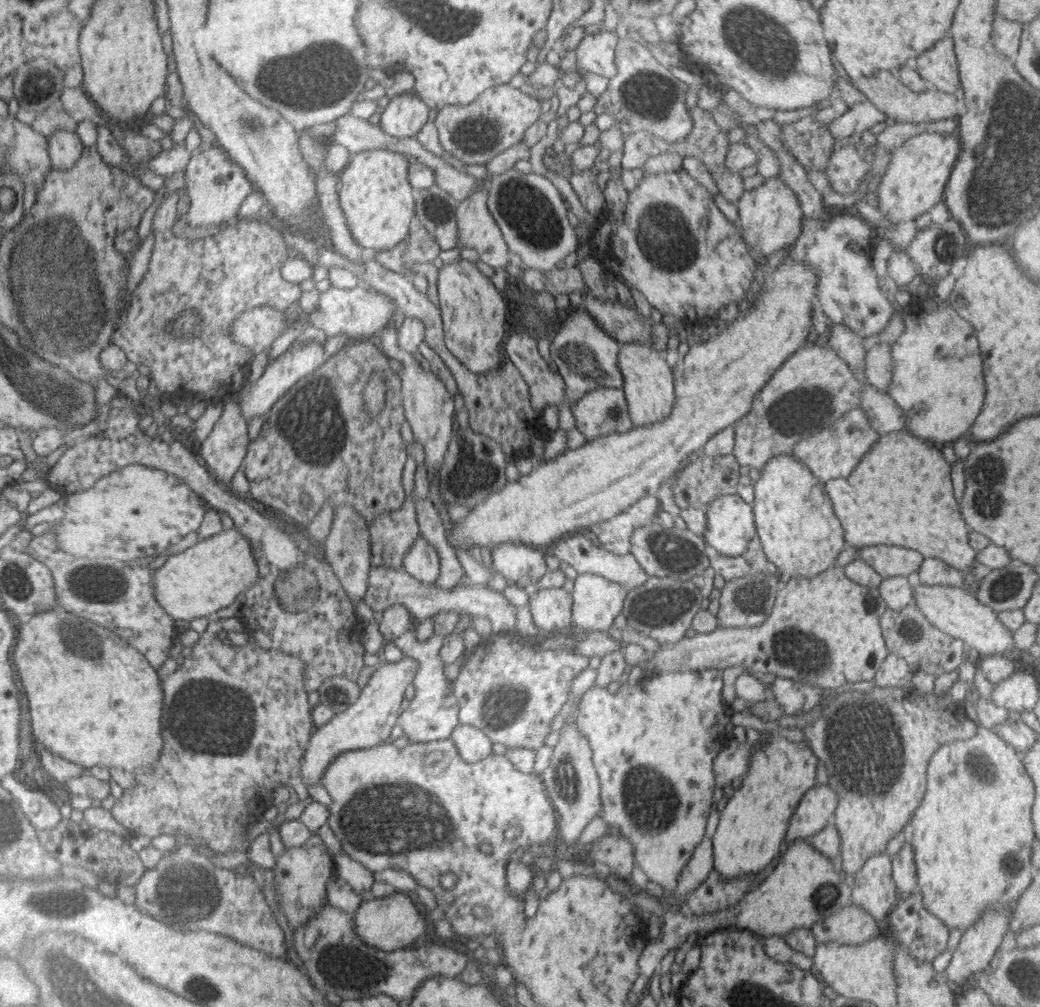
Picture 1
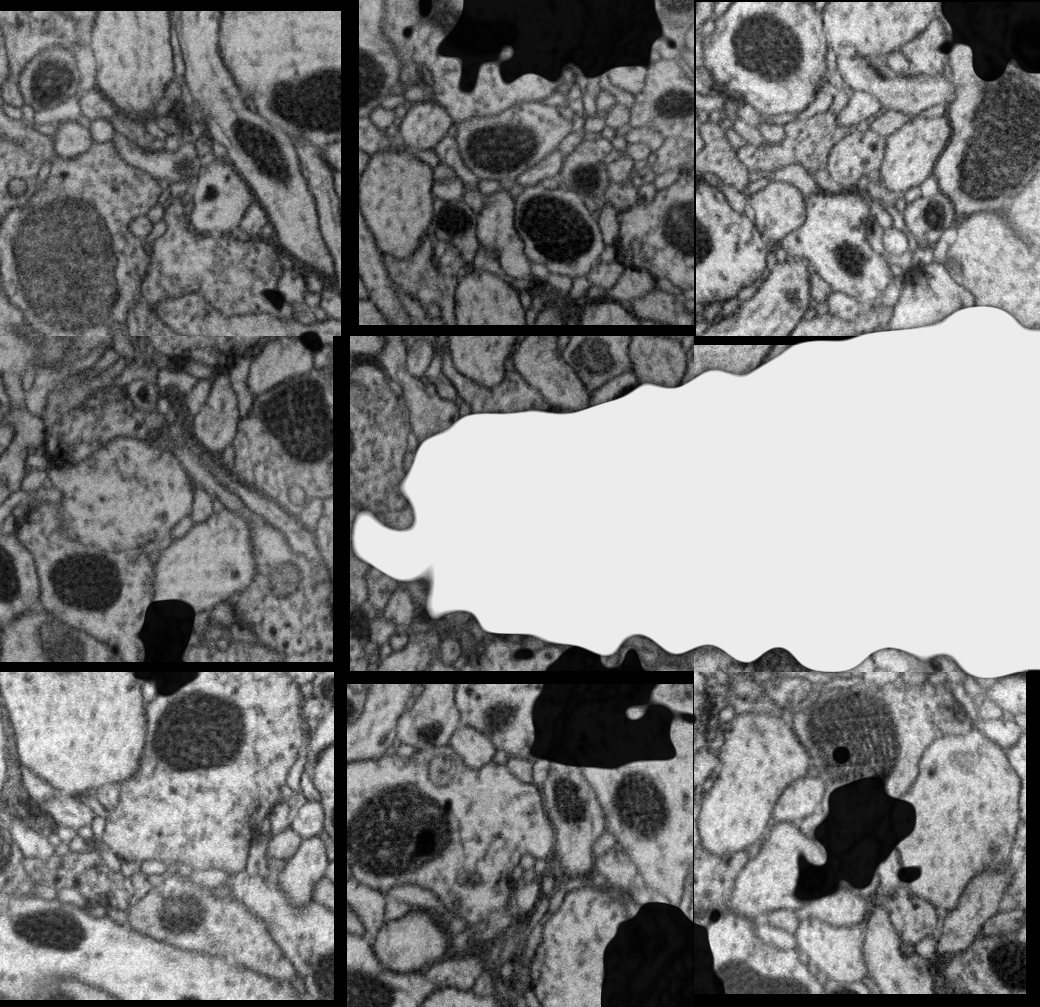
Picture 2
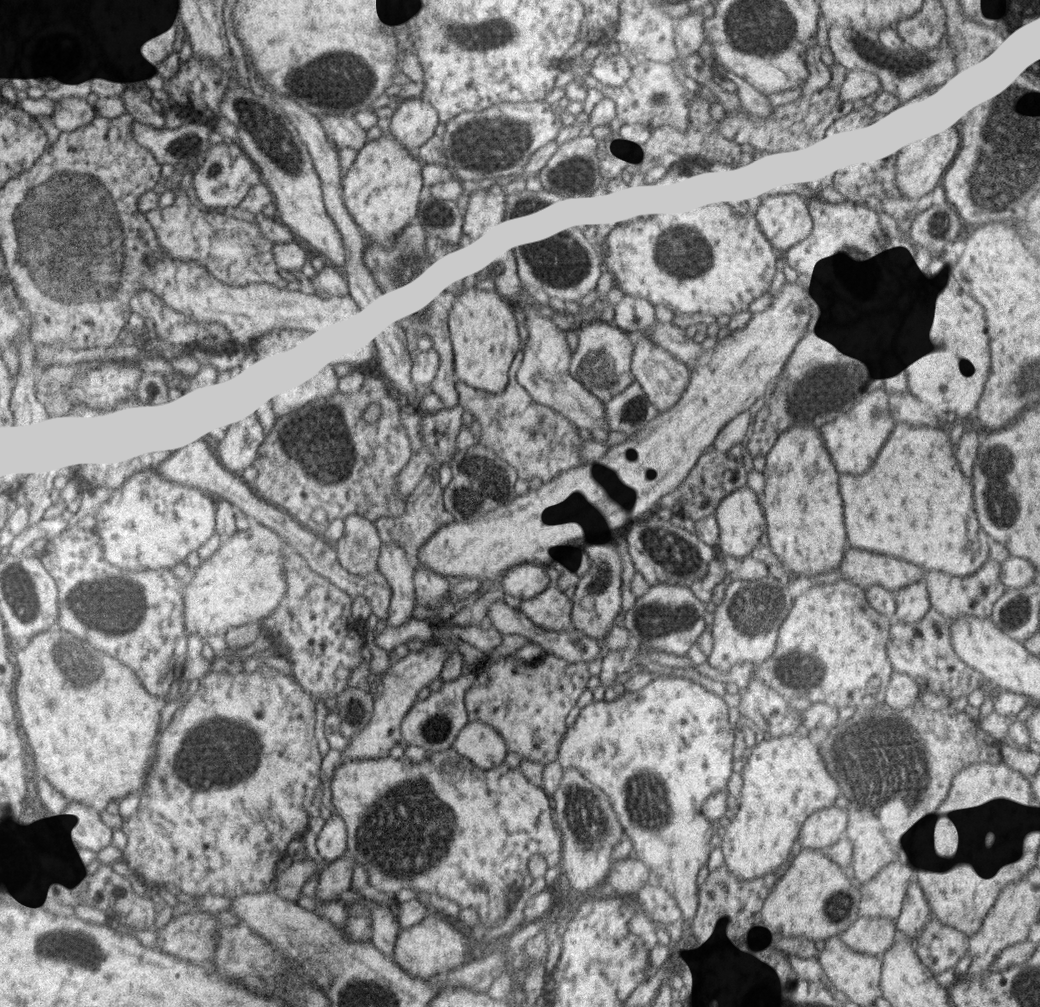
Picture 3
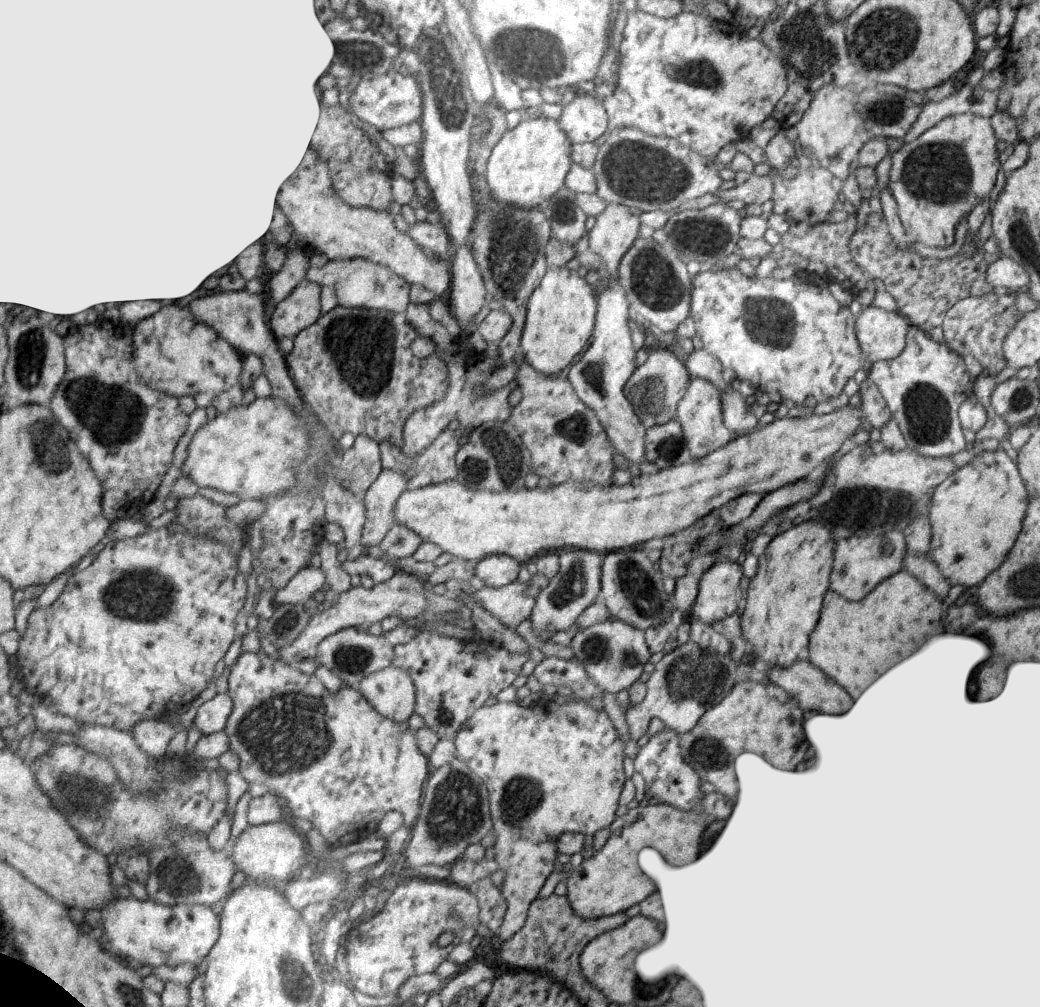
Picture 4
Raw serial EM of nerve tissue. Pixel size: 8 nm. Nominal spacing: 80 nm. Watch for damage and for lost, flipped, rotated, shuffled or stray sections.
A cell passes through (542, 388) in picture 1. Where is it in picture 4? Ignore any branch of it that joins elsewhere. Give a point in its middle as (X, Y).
(598, 379)

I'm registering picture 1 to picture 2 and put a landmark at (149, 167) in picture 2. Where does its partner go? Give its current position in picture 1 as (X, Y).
(142, 167)

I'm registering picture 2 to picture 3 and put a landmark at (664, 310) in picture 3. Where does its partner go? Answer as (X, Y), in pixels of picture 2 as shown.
(669, 284)

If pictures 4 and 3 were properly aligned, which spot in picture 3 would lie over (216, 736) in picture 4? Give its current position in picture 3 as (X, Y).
(344, 858)

